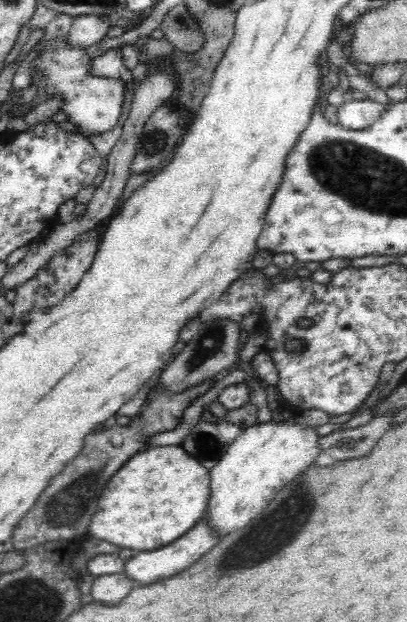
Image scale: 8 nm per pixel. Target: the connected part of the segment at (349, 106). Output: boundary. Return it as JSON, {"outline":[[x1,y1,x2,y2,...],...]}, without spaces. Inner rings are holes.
{"outline":[[359,96,355,99,347,99,338,106,339,124,347,130,358,131,366,129,380,117,385,105]]}

